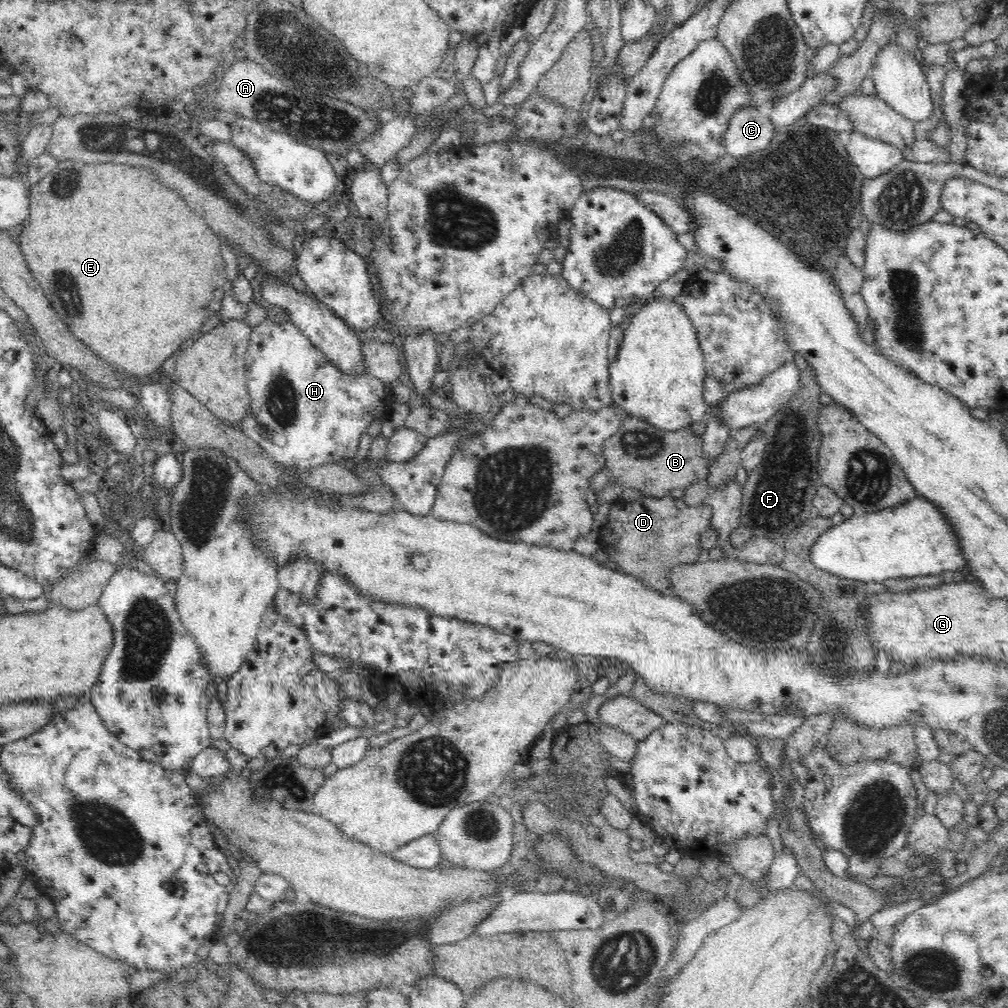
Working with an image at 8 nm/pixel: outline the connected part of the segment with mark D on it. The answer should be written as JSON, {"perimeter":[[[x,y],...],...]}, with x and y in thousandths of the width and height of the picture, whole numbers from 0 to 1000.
{"perimeter":[[[637,492],[629,498],[610,500],[605,506],[603,520],[595,530],[592,529],[592,534],[604,555],[611,558],[618,568],[661,588],[666,584],[664,569],[667,563],[699,554],[694,543],[694,531],[706,524],[706,512],[703,501],[685,503],[678,494]]]}

